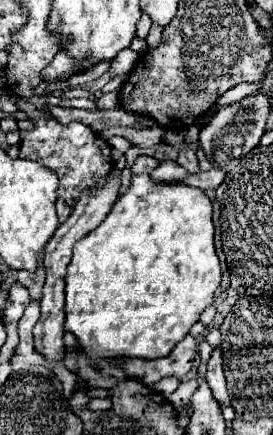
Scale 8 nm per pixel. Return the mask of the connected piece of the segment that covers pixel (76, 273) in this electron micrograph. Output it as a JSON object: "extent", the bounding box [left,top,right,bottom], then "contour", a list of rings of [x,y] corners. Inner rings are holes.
{"extent":[65,174,221,362],"contour":[[[147,174],[133,175],[129,190],[113,204],[113,210],[109,216],[103,220],[101,226],[97,226],[85,240],[79,240],[73,248],[73,260],[67,268],[65,276],[65,330],[71,332],[77,338],[77,346],[85,352],[85,356],[91,362],[117,362],[125,358],[143,358],[143,360],[155,360],[155,358],[165,358],[173,350],[173,346],[183,340],[183,336],[189,332],[189,328],[199,320],[199,314],[213,304],[213,294],[221,282],[221,268],[219,268],[219,258],[215,254],[215,244],[213,244],[213,222],[211,222],[211,200],[205,196],[203,190],[191,188],[191,186],[181,186],[181,184],[163,184],[151,180]]]}

